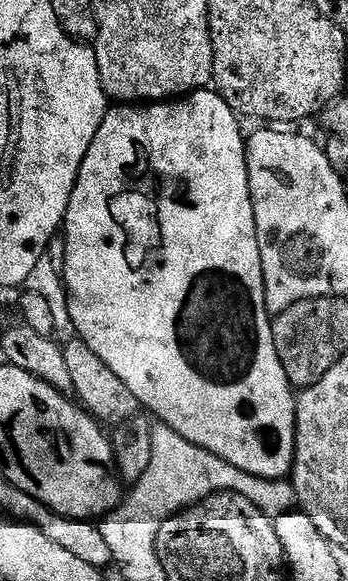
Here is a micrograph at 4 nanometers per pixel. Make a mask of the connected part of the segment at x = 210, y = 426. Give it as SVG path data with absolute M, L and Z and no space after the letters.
M213 89L193 91L187 96L178 97L172 101L147 103L144 105L110 106L109 112L103 117L103 125L99 125L99 133L95 133L95 141L91 141L91 149L87 149L87 157L83 157L83 165L79 169L79 177L75 181L75 189L71 193L71 201L67 205L67 213L63 224L63 236L66 243L64 282L69 294L70 313L77 330L77 338L84 341L87 345L91 345L94 353L106 363L107 369L111 369L111 373L115 373L115 377L119 377L119 381L123 381L123 385L127 385L127 389L131 389L131 393L135 393L138 404L158 424L175 429L175 433L179 433L179 437L183 437L187 441L191 441L191 445L199 445L203 449L207 449L212 455L217 455L223 461L227 461L227 465L235 465L235 469L243 469L243 473L251 473L255 477L263 477L264 479L284 479L293 470L295 429L297 428L297 400L295 398L295 389L290 385L287 373L283 373L283 361L279 361L279 353L275 349L273 319L265 304L263 261L259 257L259 237L257 236L257 226L255 225L255 209L251 205L251 189L249 188L249 178L247 177L246 136L243 131L241 135L241 124L243 123L238 114Z

